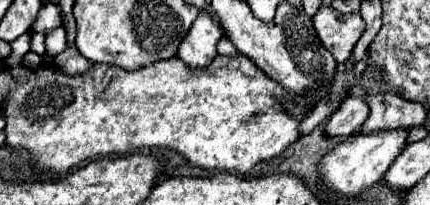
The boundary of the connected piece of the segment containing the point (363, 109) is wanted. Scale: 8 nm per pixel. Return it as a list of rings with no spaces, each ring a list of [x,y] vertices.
[[[346,97],[340,105],[340,109],[336,113],[330,115],[330,119],[326,121],[326,135],[328,137],[348,137],[352,133],[356,133],[362,125],[362,121],[366,121],[368,117],[368,105],[364,99],[360,97]]]

